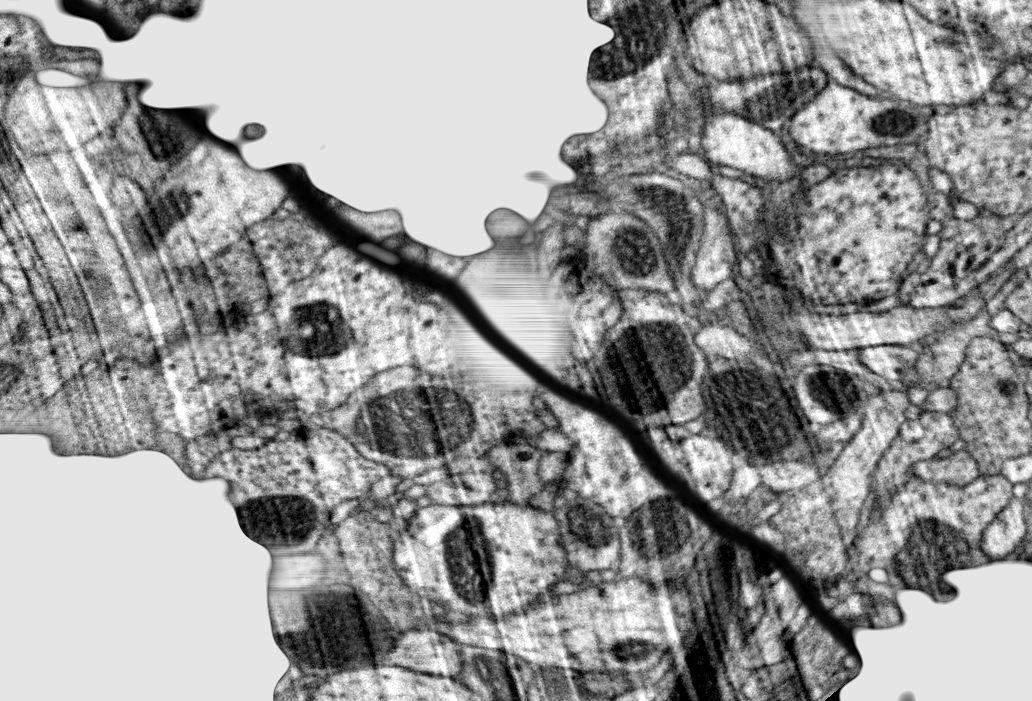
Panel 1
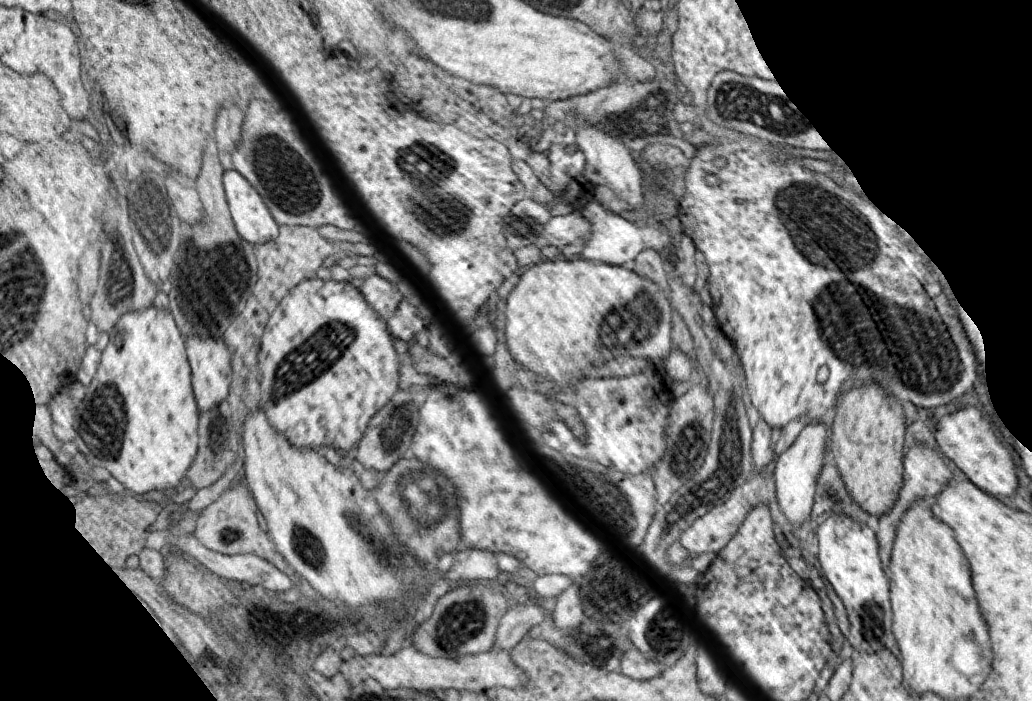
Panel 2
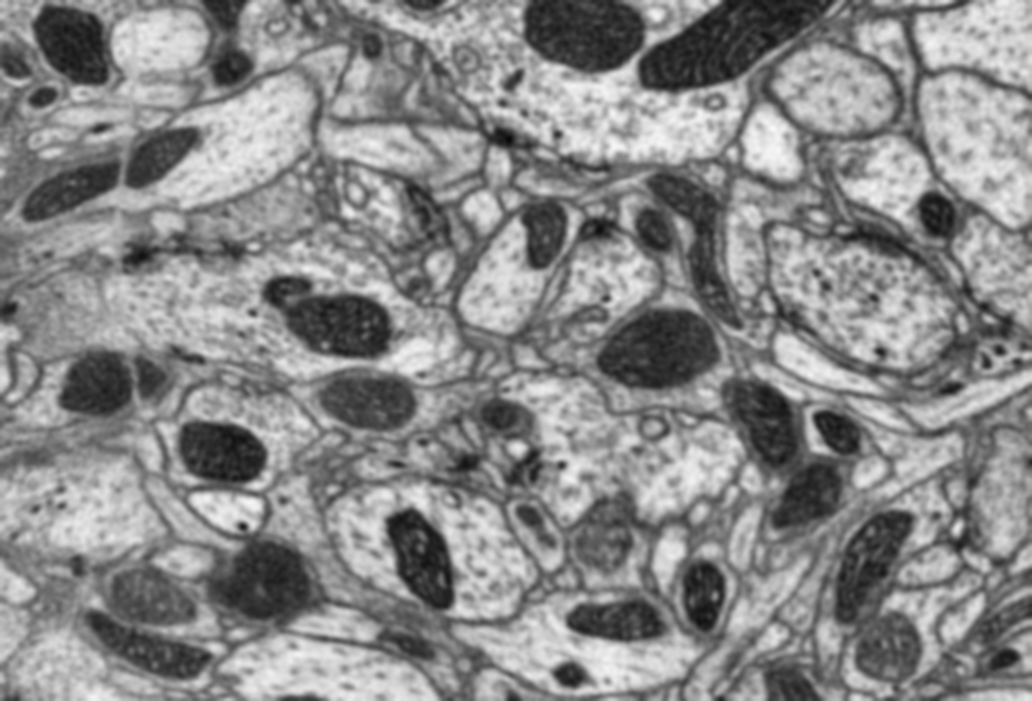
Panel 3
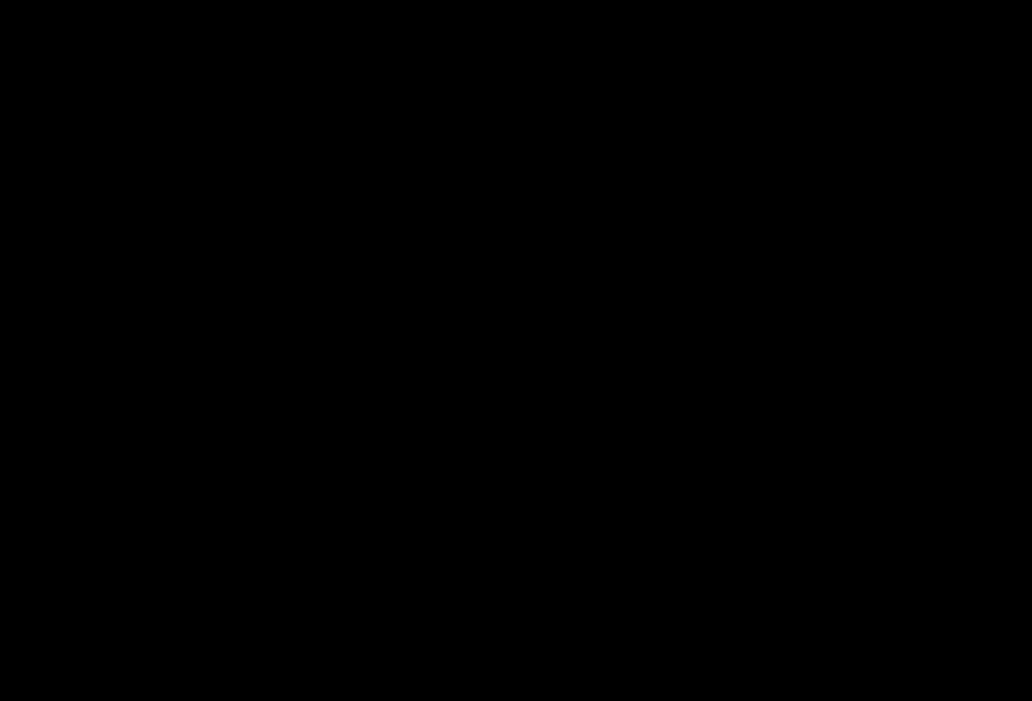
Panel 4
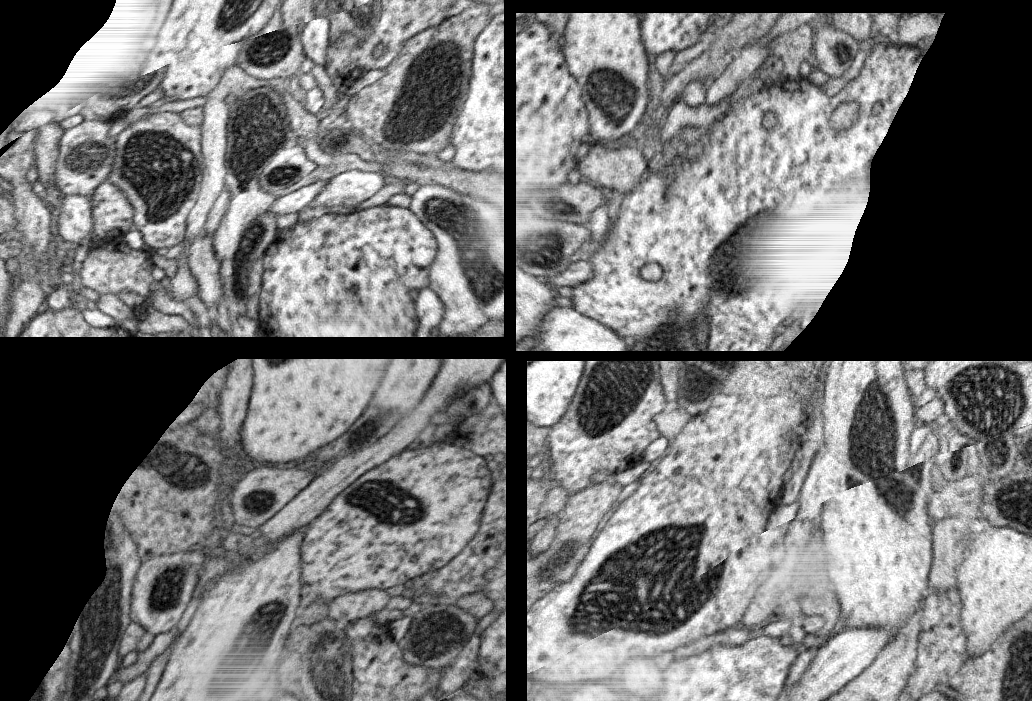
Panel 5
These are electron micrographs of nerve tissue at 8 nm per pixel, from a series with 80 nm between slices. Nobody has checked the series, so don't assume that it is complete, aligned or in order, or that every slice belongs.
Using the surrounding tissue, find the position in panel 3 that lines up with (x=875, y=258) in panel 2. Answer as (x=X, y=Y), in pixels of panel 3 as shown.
(x=646, y=16)

